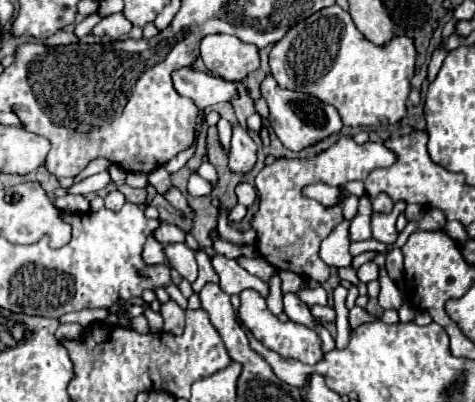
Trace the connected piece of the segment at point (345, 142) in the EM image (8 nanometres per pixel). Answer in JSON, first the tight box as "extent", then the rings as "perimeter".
{"extent":[252,136,396,282],"perimeter":[[[340,136],[336,144],[324,150],[320,156],[310,160],[286,160],[278,158],[268,164],[256,176],[256,188],[260,196],[260,210],[252,220],[252,228],[258,232],[256,248],[262,258],[266,258],[278,270],[292,270],[302,278],[326,282],[330,276],[330,266],[326,266],[320,256],[318,248],[320,242],[340,224],[342,218],[342,204],[324,208],[316,200],[304,198],[302,188],[314,182],[326,182],[332,186],[344,186],[350,180],[366,180],[366,176],[374,168],[392,166],[396,162],[396,154],[386,148],[384,144],[366,142],[358,146],[352,138]]]}

